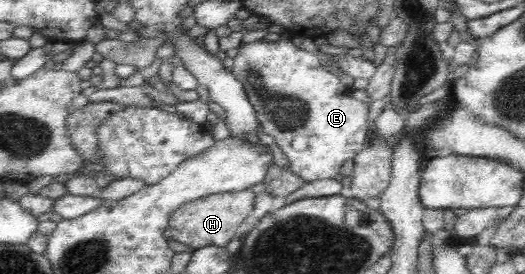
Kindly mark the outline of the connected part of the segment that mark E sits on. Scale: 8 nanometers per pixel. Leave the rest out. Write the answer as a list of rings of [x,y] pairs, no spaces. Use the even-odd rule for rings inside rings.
[[[282,34],[277,42],[264,39],[242,42],[233,58],[231,71],[242,82],[262,129],[276,140],[286,154],[292,173],[307,182],[332,179],[346,160],[354,159],[364,149],[371,133],[366,124],[369,103],[352,98],[350,89],[340,81],[337,73],[327,70],[314,52],[298,48],[289,36]]]

